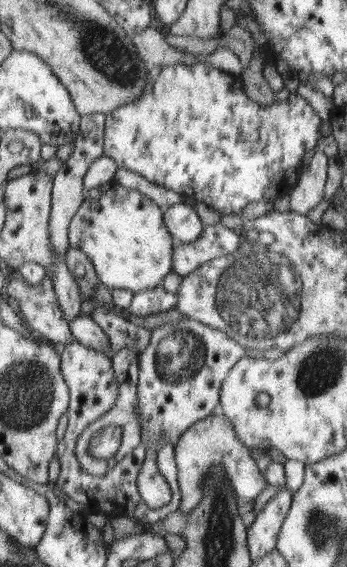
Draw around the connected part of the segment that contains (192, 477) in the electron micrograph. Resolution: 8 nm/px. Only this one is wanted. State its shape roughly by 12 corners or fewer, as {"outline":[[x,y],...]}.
{"outline":[[217,411],[175,444],[179,510],[203,498],[211,468],[249,502],[267,487],[250,449]]}

